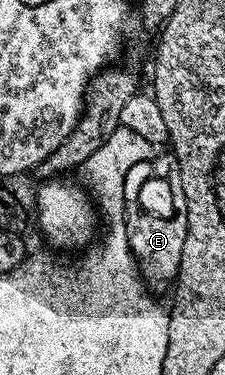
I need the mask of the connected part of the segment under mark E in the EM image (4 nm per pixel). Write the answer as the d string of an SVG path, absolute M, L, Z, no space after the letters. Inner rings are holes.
M165 154L160 161L158 160L142 162L134 166L130 174L126 174L122 228L130 242L132 257L136 260L140 275L145 281L152 283L153 280L156 284L171 285L180 269L182 242L186 242L186 197L182 195L180 169L174 166L173 157ZM151 180L164 180L164 188L168 191L169 198L172 199L168 204L169 210L172 211L169 216L155 216L150 209L140 205L140 200L136 195L143 190L144 184L150 183Z

